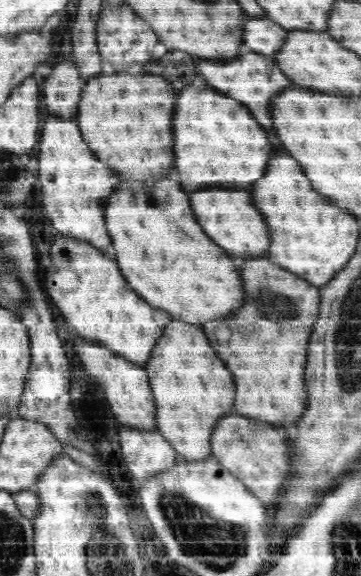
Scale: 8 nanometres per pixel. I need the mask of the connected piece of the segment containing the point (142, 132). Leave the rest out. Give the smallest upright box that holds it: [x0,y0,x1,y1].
[78,74,177,181]

